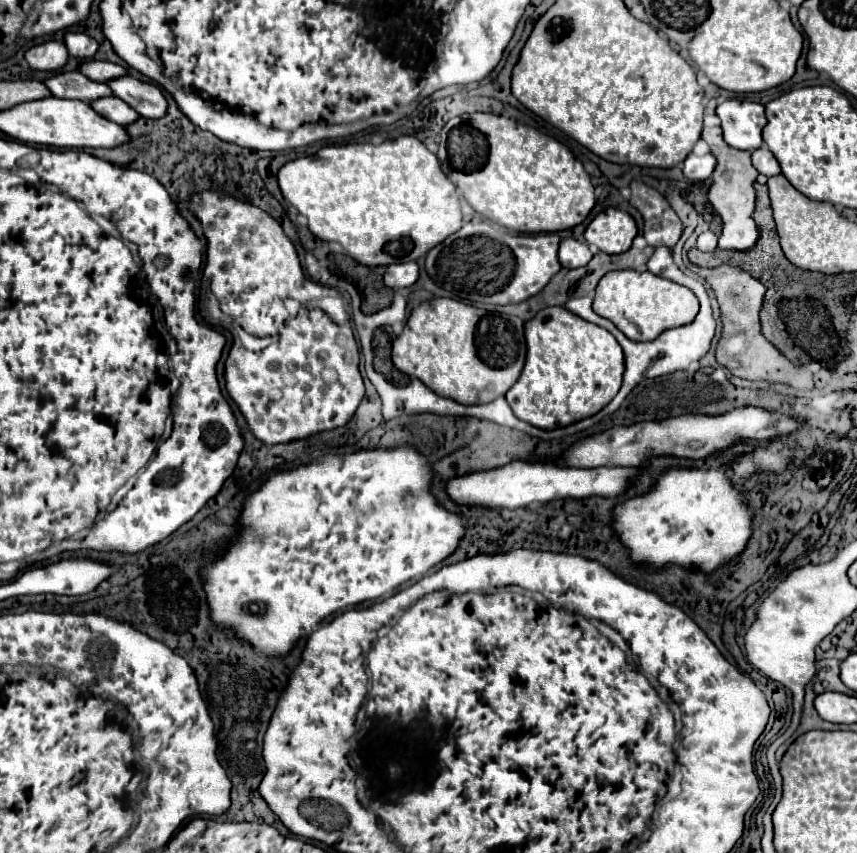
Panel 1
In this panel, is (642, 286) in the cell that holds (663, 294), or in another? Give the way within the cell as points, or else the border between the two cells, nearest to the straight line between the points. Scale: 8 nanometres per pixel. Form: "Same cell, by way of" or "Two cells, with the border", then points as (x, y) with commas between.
Same cell, by way of (652, 291)

